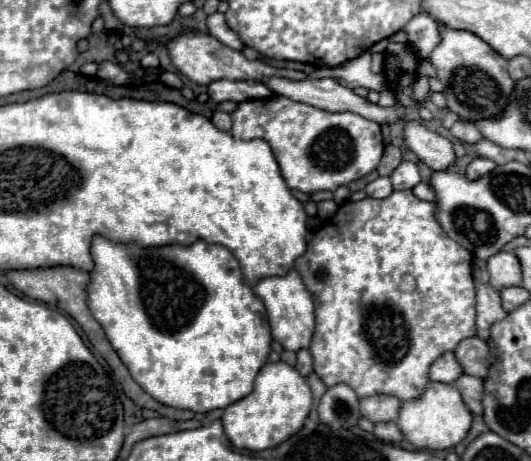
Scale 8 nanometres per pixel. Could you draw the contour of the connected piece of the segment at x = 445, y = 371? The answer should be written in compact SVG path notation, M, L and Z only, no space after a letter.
M447 352L443 354L439 360L433 362L431 366L431 380L435 382L445 382L445 384L451 384L455 382L459 376L463 374L463 366L459 364L457 356L453 352Z

